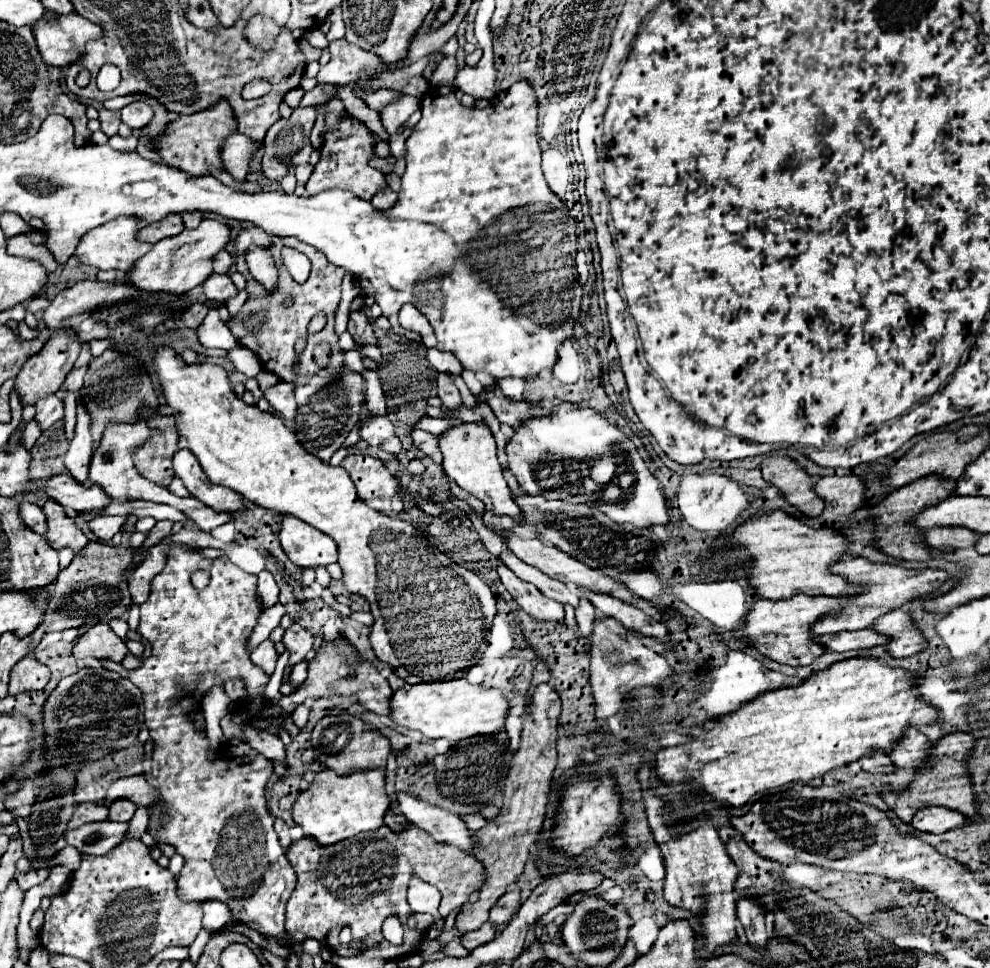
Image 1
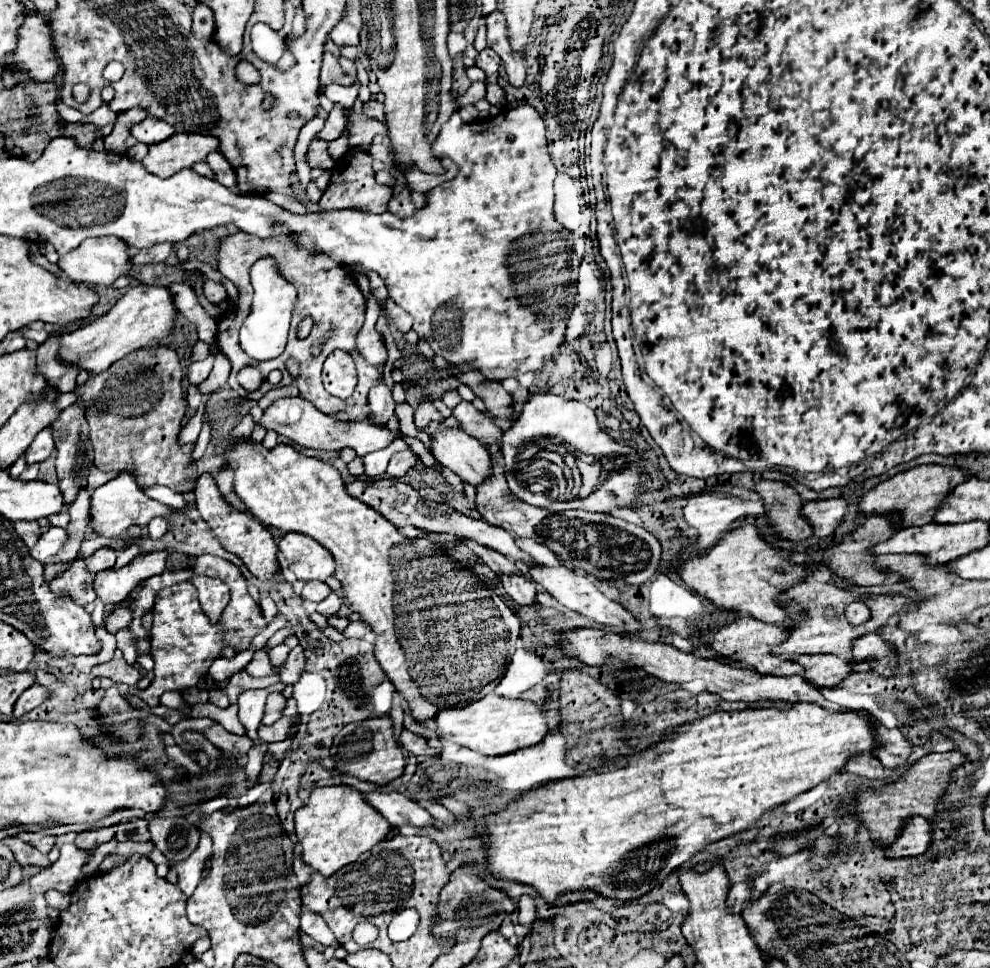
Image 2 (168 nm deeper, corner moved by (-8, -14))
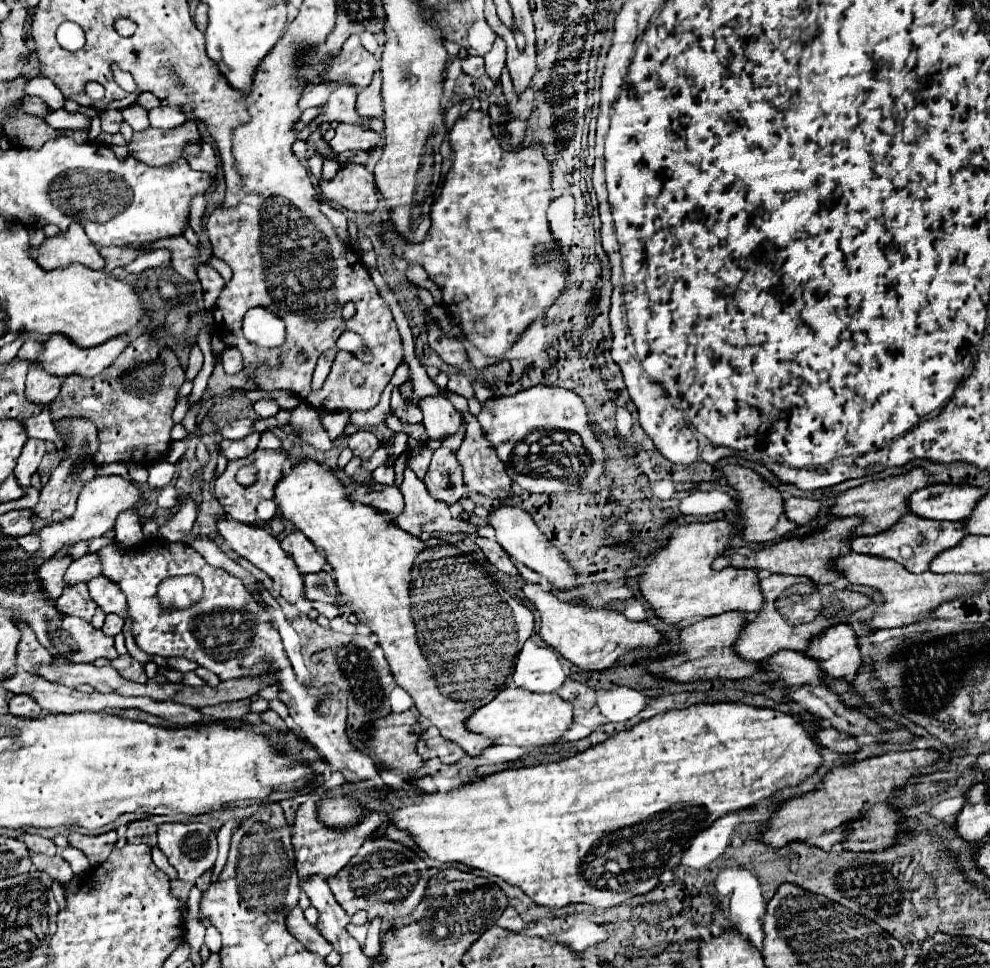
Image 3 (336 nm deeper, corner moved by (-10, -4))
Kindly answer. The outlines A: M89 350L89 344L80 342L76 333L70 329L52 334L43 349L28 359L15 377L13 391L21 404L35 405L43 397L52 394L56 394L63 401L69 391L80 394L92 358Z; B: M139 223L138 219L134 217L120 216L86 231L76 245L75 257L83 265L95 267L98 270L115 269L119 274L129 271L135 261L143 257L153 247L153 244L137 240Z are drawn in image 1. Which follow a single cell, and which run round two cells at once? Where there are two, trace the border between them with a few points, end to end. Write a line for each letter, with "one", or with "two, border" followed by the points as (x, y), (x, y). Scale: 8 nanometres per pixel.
A: two, border (82, 343), (77, 358), (56, 394)
B: one

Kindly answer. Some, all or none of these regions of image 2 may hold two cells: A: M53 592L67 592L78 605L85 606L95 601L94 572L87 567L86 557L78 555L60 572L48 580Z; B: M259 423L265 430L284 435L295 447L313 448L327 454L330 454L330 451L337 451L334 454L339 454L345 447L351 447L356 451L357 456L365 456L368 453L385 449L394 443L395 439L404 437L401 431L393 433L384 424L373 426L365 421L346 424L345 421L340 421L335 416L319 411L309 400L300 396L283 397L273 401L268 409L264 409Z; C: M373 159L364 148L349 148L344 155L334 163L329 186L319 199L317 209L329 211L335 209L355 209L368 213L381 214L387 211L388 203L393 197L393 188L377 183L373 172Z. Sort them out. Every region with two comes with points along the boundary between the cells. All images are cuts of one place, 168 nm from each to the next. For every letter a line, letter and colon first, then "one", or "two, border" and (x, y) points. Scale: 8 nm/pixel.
A: one
B: one
C: one

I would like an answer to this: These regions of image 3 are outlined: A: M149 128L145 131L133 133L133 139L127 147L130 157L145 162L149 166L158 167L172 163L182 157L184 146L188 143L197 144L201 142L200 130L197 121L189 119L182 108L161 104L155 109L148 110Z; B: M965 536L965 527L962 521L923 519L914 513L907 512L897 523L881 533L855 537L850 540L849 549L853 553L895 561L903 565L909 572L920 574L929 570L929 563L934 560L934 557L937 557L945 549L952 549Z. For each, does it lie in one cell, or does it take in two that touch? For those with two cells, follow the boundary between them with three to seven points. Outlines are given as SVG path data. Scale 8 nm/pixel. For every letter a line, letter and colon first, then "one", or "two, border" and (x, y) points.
A: two, border (188, 118), (184, 123), (172, 128), (164, 129), (150, 126)
B: one

